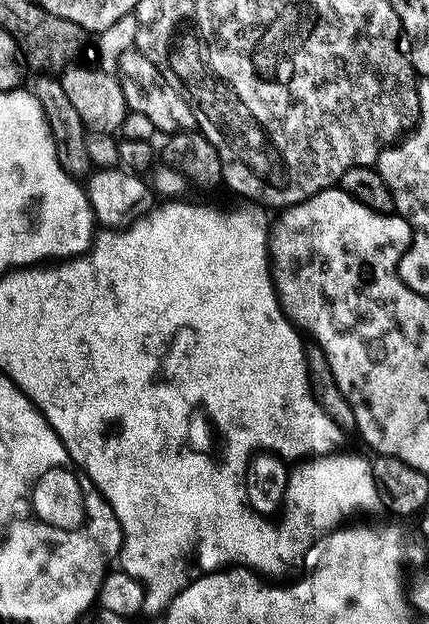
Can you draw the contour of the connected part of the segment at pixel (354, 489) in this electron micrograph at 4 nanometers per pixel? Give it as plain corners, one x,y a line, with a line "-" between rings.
342,454
314,457
290,471
279,519
277,522
266,520
266,527
272,527
272,543
278,543
278,551
290,551
288,555
296,555
296,563
286,571
280,571
280,579
299,576
305,568
308,551
315,548
324,534
339,526
342,517
356,510
381,508
379,490
372,475
372,461
360,455

